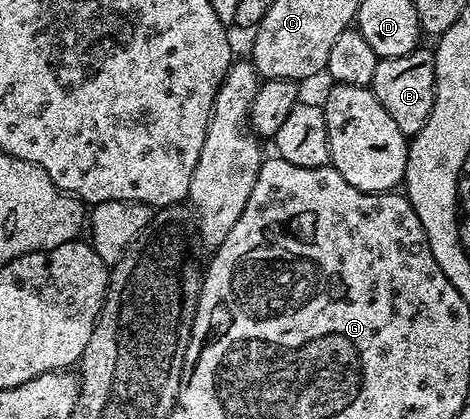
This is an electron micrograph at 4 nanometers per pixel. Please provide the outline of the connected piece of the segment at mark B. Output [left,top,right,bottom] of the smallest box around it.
[370,49,435,137]

